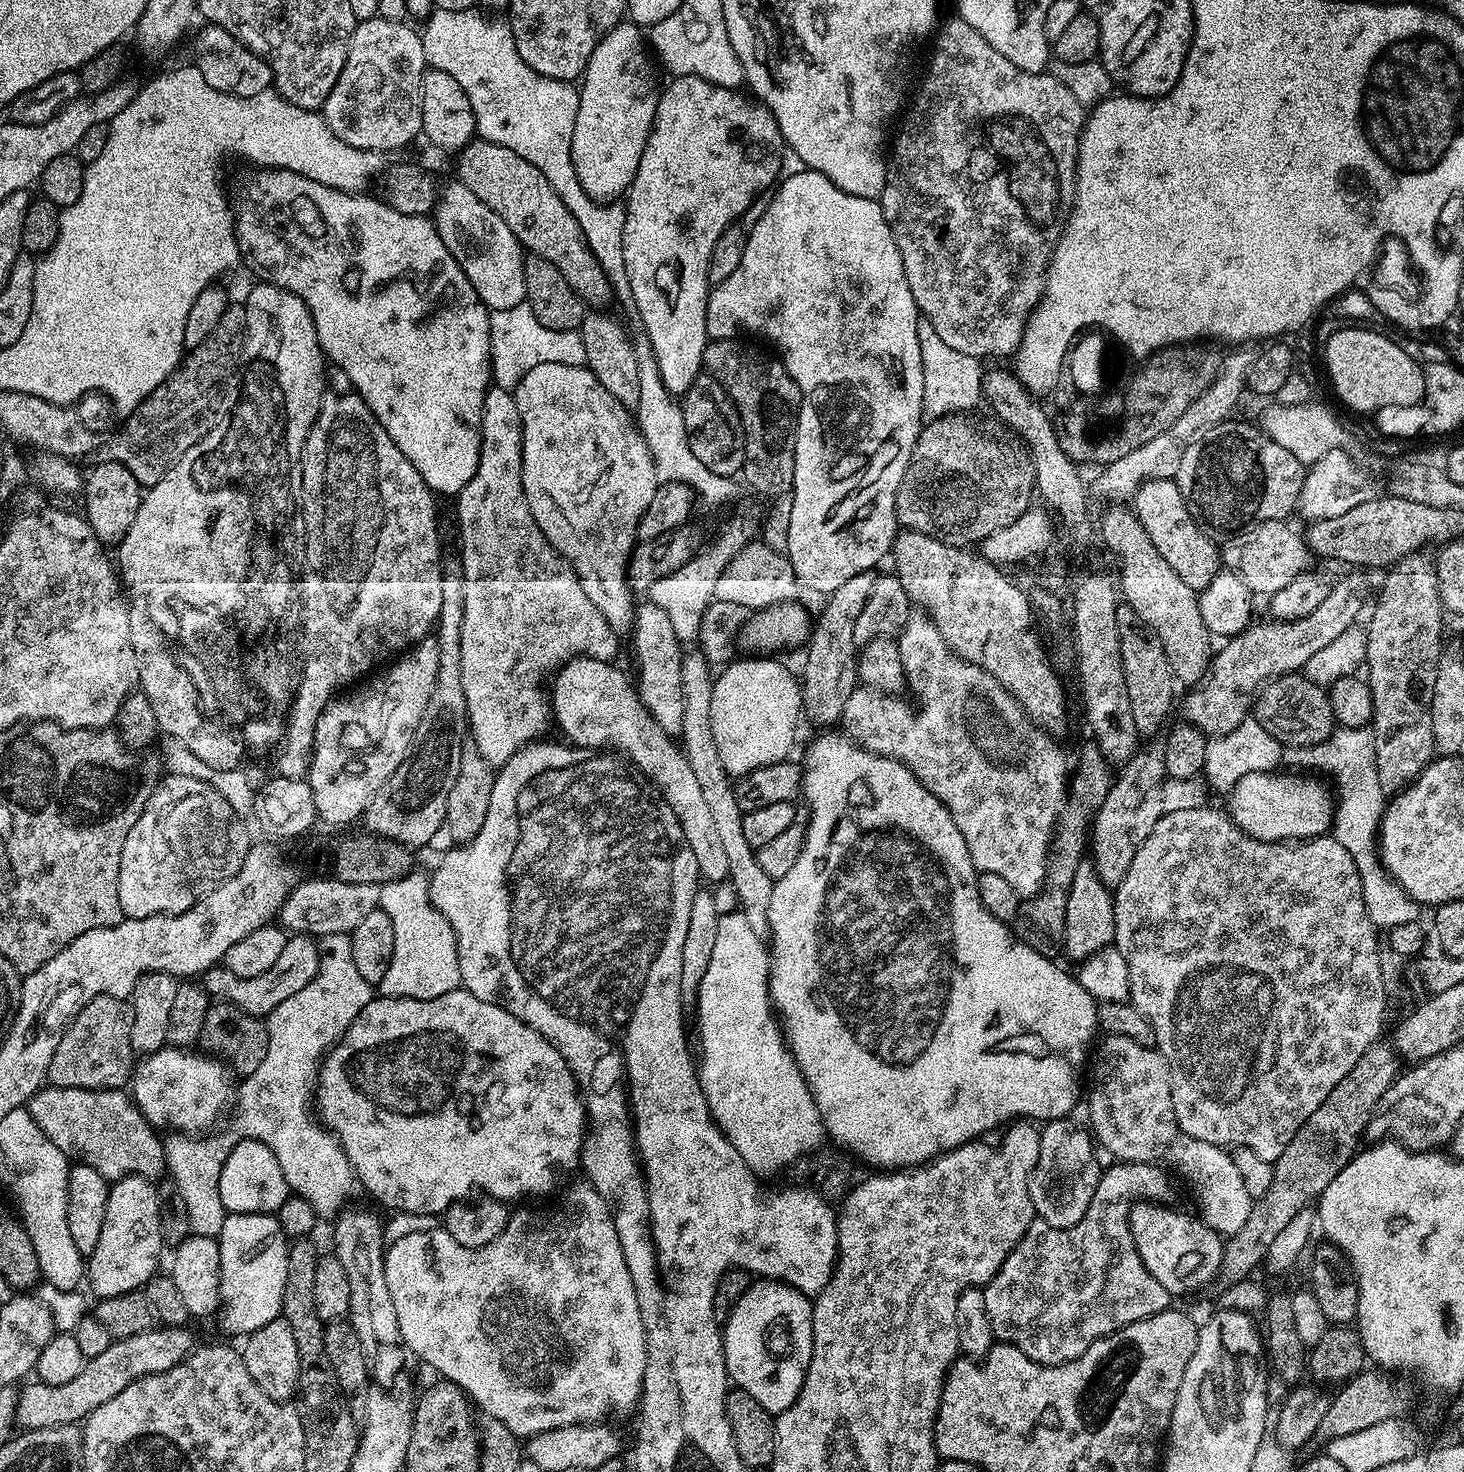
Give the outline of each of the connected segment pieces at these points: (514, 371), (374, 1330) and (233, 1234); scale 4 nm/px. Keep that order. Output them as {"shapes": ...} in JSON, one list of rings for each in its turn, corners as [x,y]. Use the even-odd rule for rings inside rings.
{"shapes":[[[[527,302],[518,306],[510,306],[510,310],[498,310],[489,315],[490,322],[490,354],[492,355],[492,380],[495,387],[515,390],[518,382],[534,366],[542,366],[546,362],[558,362],[566,366],[585,367],[586,346],[582,346],[579,331],[559,332],[550,330],[534,318],[534,310],[530,310]]],[[[351,1208],[335,1217],[336,1229],[332,1232],[332,1240],[336,1243],[334,1254],[338,1262],[342,1262],[342,1270],[346,1270],[346,1279],[350,1282],[350,1310],[346,1319],[352,1325],[354,1334],[358,1334],[358,1342],[366,1358],[371,1383],[381,1388],[391,1389],[395,1385],[392,1383],[407,1370],[410,1353],[402,1338],[402,1330],[398,1330],[398,1313],[394,1311],[394,1298],[390,1298],[390,1286],[386,1286],[384,1224],[381,1218],[379,1220],[374,1213],[367,1212],[364,1208]]],[[[234,1212],[225,1215],[220,1242],[220,1306],[218,1321],[232,1336],[243,1338],[254,1330],[262,1330],[266,1322],[281,1319],[284,1307],[282,1298],[286,1290],[286,1262],[288,1261],[289,1237],[272,1214],[242,1214]]]]}

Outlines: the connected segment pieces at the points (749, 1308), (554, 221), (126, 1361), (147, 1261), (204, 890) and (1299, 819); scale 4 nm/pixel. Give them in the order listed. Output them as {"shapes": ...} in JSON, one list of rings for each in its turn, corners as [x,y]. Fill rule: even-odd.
{"shapes":[[[[760,1278],[752,1282],[732,1304],[729,1316],[722,1324],[724,1365],[728,1379],[735,1387],[746,1390],[746,1394],[750,1394],[750,1398],[754,1398],[754,1402],[758,1402],[762,1410],[773,1414],[784,1412],[794,1404],[794,1398],[798,1398],[802,1390],[814,1342],[812,1305],[813,1301],[809,1297],[798,1289],[791,1288],[789,1284],[784,1284],[781,1280]]],[[[473,138],[465,148],[459,149],[456,158],[455,179],[464,184],[466,190],[482,198],[482,202],[510,226],[521,248],[531,255],[546,258],[546,262],[554,262],[554,266],[562,270],[562,278],[570,282],[585,305],[608,306],[604,304],[613,303],[612,283],[606,278],[598,258],[594,258],[578,222],[574,222],[574,216],[566,210],[566,204],[558,194],[554,194],[554,186],[546,182],[538,166],[526,162],[526,158],[514,154],[514,150],[506,150],[506,146],[479,138]]],[[[185,1325],[153,1326],[140,1334],[128,1335],[121,1340],[113,1339],[112,1344],[106,1346],[104,1353],[98,1354],[98,1358],[85,1360],[82,1370],[78,1370],[77,1376],[70,1378],[70,1382],[25,1383],[19,1389],[15,1423],[24,1430],[67,1424],[79,1425],[91,1412],[98,1410],[102,1402],[110,1402],[114,1394],[122,1394],[122,1390],[130,1386],[130,1382],[149,1376],[150,1373],[165,1372],[180,1364],[196,1346],[194,1336],[189,1330]]],[[[142,1176],[122,1177],[108,1189],[102,1235],[98,1237],[98,1246],[94,1246],[94,1254],[86,1260],[87,1287],[92,1287],[96,1298],[141,1291],[157,1275],[160,1248],[157,1185]]],[[[165,775],[150,794],[142,814],[138,814],[138,822],[134,822],[130,834],[126,834],[126,846],[122,846],[122,862],[118,870],[118,902],[122,906],[125,917],[133,920],[134,918],[150,918],[151,916],[177,916],[190,910],[190,906],[194,906],[206,894],[210,894],[215,888],[222,886],[222,882],[226,882],[231,876],[238,874],[238,870],[246,862],[246,854],[250,847],[248,828],[244,824],[247,823],[234,812],[233,806],[226,802],[226,798],[215,789],[213,784],[207,784],[206,781],[200,781],[198,778]]],[[[1279,771],[1248,774],[1232,788],[1226,811],[1246,834],[1266,842],[1299,842],[1325,835],[1332,827],[1334,800],[1316,780],[1279,776]]]]}

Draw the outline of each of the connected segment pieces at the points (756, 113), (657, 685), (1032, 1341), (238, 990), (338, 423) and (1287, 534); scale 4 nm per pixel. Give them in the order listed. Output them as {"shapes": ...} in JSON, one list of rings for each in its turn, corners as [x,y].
{"shapes":[[[[677,76],[671,82],[673,84],[668,89],[663,89],[660,92],[660,101],[654,114],[654,126],[646,138],[646,150],[638,162],[638,174],[634,174],[634,182],[628,187],[626,193],[624,210],[626,226],[622,234],[622,258],[626,258],[626,278],[630,278],[630,290],[634,294],[634,300],[638,306],[640,324],[646,330],[654,358],[657,359],[661,380],[673,397],[680,398],[683,397],[686,390],[690,390],[693,376],[701,375],[704,366],[704,351],[710,342],[710,335],[708,336],[708,320],[710,321],[708,262],[710,250],[714,250],[714,242],[718,242],[720,235],[728,228],[733,227],[739,221],[736,219],[755,202],[756,195],[766,191],[768,187],[771,189],[777,183],[778,177],[781,175],[780,163],[784,160],[784,152],[786,156],[786,145],[784,135],[778,130],[778,122],[772,117],[771,112],[763,104],[753,99],[751,95],[741,96],[738,93],[740,91],[735,87],[711,84],[710,81],[697,76]]],[[[644,602],[636,608],[630,633],[632,652],[636,655],[636,672],[640,675],[638,691],[650,699],[650,711],[669,736],[679,737],[682,730],[682,643],[674,632],[669,615],[660,606]]],[[[1113,1163],[1113,1168],[1103,1169],[1094,1198],[1086,1214],[1069,1228],[1055,1228],[1039,1218],[1010,1250],[1006,1262],[994,1274],[989,1284],[983,1285],[986,1298],[986,1314],[990,1314],[990,1326],[997,1341],[1013,1344],[1026,1358],[1039,1364],[1066,1364],[1076,1360],[1095,1340],[1114,1334],[1120,1328],[1130,1326],[1142,1318],[1150,1318],[1159,1312],[1169,1311],[1170,1294],[1146,1270],[1136,1249],[1130,1230],[1128,1215],[1137,1202],[1168,1202],[1172,1188],[1168,1176],[1156,1164]]],[[[292,934],[289,935],[286,947],[282,950],[282,955],[266,974],[257,974],[255,978],[238,978],[230,969],[217,966],[209,968],[203,973],[202,983],[207,990],[209,997],[217,1001],[233,1004],[241,1008],[246,1014],[268,1017],[286,998],[298,994],[302,986],[310,986],[310,982],[318,974],[320,969],[320,945],[311,935]]],[[[349,390],[321,399],[320,413],[301,452],[300,513],[304,516],[304,557],[298,587],[304,593],[305,607],[300,612],[307,631],[307,667],[304,684],[297,687],[296,696],[292,698],[295,709],[288,710],[282,733],[284,745],[280,748],[279,775],[305,779],[314,730],[324,707],[341,690],[355,685],[359,676],[367,677],[379,660],[387,661],[403,653],[433,631],[442,610],[444,577],[440,568],[435,499],[422,474],[418,474],[410,458],[394,446],[394,438],[386,434],[382,422],[374,418],[361,396]]],[[[1271,519],[1270,522],[1254,524],[1241,533],[1229,537],[1221,547],[1221,563],[1242,577],[1248,591],[1253,595],[1264,594],[1266,598],[1282,590],[1296,576],[1309,571],[1312,555],[1307,541],[1287,521]]]]}

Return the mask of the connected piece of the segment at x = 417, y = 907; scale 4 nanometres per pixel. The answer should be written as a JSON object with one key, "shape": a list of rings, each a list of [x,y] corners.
{"shape":[[[427,871],[408,872],[403,880],[392,880],[386,885],[387,891],[396,892],[393,900],[388,894],[380,897],[379,908],[394,922],[394,958],[390,958],[390,970],[386,970],[386,978],[378,985],[380,996],[429,1000],[461,987],[454,930],[430,902],[428,877]]]}

